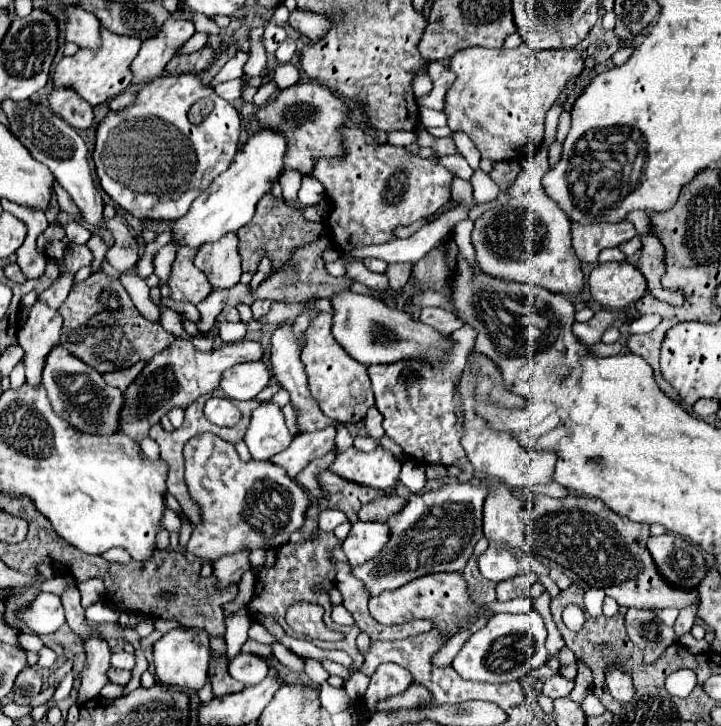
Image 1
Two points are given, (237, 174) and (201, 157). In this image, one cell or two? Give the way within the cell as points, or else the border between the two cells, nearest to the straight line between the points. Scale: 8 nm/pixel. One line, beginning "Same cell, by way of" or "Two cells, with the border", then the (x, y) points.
Two cells, with the border (188, 211), (191, 204), (197, 199), (197, 196), (202, 194), (203, 190), (206, 190), (219, 174), (222, 174), (232, 166), (232, 161), (241, 148)

